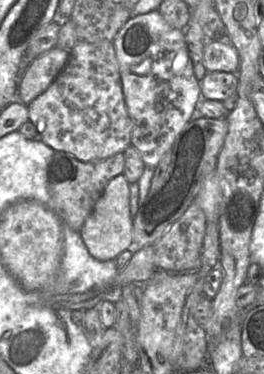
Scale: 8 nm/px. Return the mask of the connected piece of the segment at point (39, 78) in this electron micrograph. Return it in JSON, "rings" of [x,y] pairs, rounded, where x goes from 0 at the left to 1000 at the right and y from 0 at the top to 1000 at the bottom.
{"rings":[[[201,126],[121,160],[83,190],[64,265],[106,281],[178,241],[258,166],[265,136]]]}

